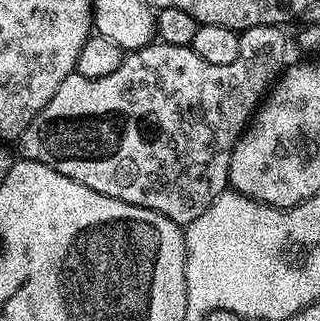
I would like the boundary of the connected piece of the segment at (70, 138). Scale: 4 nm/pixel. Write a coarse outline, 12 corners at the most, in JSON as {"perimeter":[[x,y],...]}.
{"perimeter":[[153,42],[70,75],[19,155],[187,226],[285,67]]}

